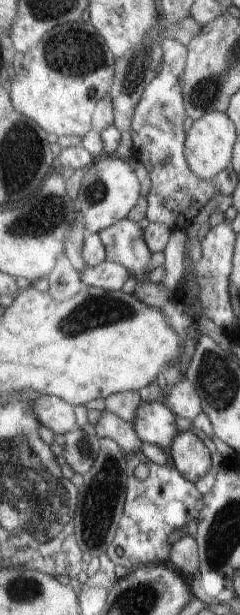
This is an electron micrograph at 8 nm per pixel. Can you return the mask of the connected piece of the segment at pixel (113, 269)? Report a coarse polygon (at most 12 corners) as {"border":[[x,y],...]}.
{"border":[[108,259],[87,264],[87,285],[121,291],[131,278],[127,265]]}

